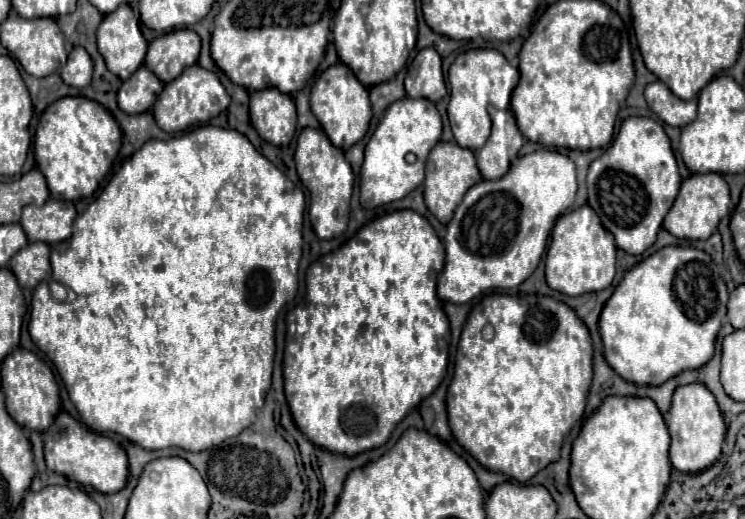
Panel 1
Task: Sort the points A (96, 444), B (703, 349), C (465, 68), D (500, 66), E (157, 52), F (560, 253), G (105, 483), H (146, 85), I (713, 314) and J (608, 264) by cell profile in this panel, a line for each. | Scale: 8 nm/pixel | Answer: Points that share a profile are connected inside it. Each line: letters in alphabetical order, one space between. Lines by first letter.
A G
B I
C D
E
F J
H

